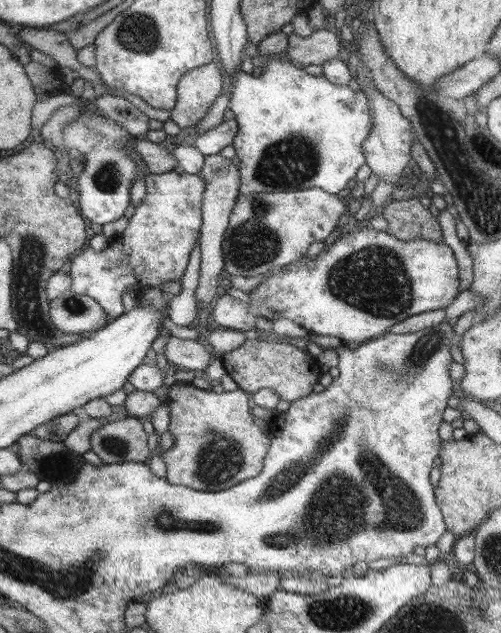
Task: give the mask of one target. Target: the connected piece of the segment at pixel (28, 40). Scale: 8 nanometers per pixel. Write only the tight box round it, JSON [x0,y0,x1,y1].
[16,28,102,92]

